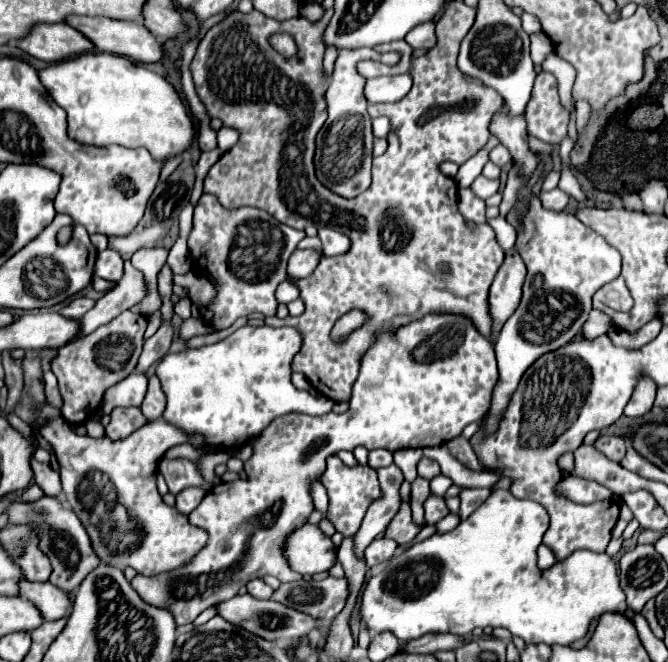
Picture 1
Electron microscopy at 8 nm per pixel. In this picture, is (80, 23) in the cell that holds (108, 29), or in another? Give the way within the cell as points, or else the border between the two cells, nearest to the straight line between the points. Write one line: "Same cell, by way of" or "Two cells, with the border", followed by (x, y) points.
Same cell, by way of (94, 23)

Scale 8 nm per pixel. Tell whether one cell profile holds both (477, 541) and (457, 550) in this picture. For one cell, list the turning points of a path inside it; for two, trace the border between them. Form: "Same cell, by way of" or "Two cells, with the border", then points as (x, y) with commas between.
Same cell, by way of (467, 547)

